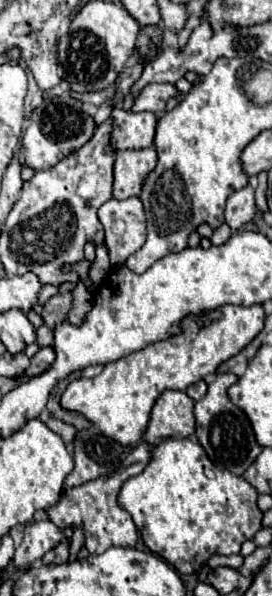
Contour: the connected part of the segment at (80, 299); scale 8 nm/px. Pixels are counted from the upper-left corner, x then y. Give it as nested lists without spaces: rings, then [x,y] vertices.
[[[78,282],[72,296],[74,296],[74,304],[68,314],[68,320],[70,324],[82,324],[82,316],[86,316],[86,312],[90,312],[92,308],[92,294],[84,288],[82,282]]]

